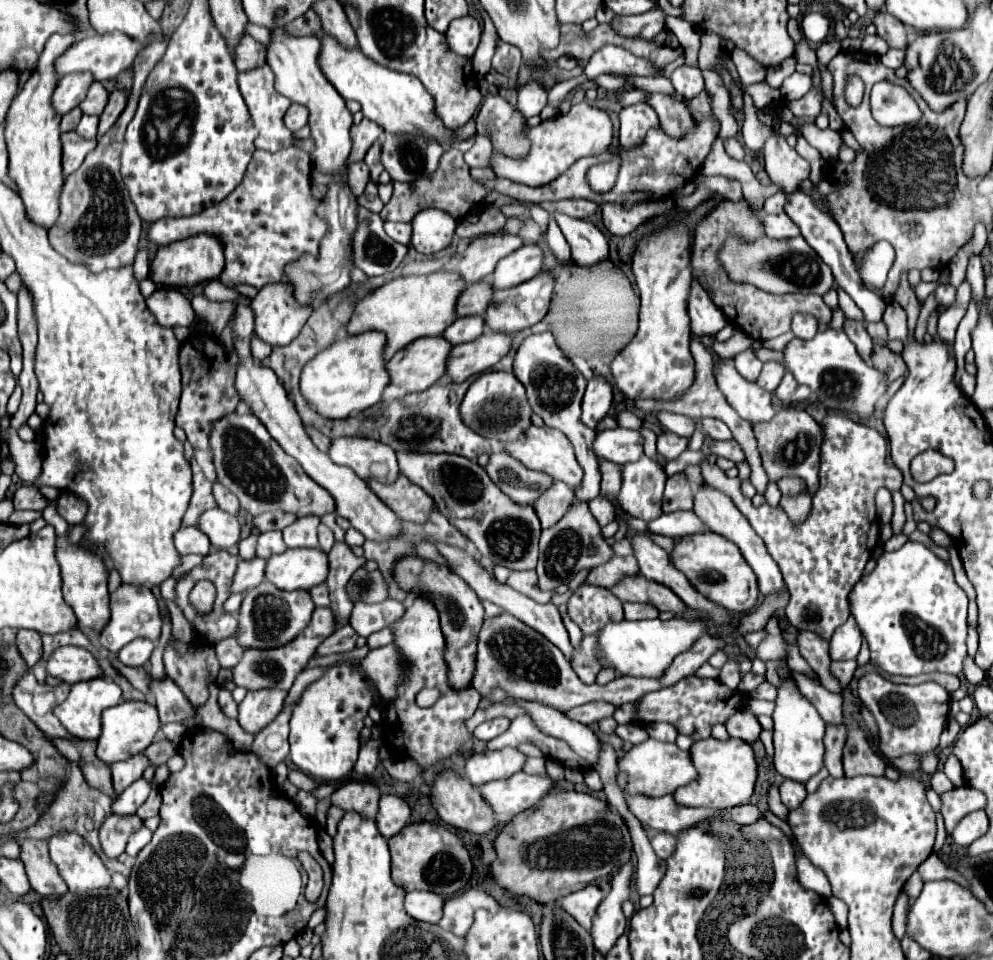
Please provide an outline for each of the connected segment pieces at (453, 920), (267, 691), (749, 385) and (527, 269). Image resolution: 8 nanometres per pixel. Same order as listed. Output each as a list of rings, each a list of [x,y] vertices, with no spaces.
[[[466,890],[446,902],[440,926],[444,930],[454,932],[456,936],[464,938],[474,922],[474,912],[478,908],[484,908],[488,912],[498,912],[498,908],[502,908],[502,906],[490,894],[486,894],[482,890]]]
[[[262,688],[258,692],[248,692],[238,706],[240,726],[250,734],[258,734],[262,728],[266,728],[266,724],[270,724],[270,720],[274,720],[274,716],[278,716],[284,698],[286,692],[278,688]]]
[[[714,352],[712,358],[714,358],[714,378],[726,402],[750,424],[772,420],[776,412],[770,402],[770,392],[760,388],[756,382],[744,380],[730,360],[722,360]]]
[[[530,244],[522,246],[510,256],[502,258],[492,274],[492,288],[502,290],[510,286],[518,286],[530,278],[534,278],[542,268],[542,254],[540,248]]]

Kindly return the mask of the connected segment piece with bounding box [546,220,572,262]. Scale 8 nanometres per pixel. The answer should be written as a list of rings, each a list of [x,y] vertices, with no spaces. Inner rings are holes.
[[[550,220],[548,224],[548,232],[546,232],[546,240],[548,240],[548,248],[550,252],[556,256],[556,260],[560,262],[566,262],[566,260],[572,260],[570,256],[570,246],[566,244],[566,238],[562,236],[558,224],[554,220]]]

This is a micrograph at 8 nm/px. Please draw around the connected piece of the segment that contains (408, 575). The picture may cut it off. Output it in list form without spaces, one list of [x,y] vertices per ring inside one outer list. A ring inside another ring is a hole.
[[[420,558],[400,560],[394,568],[394,576],[404,590],[424,594],[434,602],[434,606],[440,614],[442,632],[446,636],[444,660],[448,666],[450,688],[468,688],[472,684],[472,676],[474,676],[474,656],[476,656],[478,632],[484,622],[484,608],[482,608],[480,598],[460,576],[456,576],[454,572],[450,572],[444,566],[438,566],[434,562],[426,562]]]

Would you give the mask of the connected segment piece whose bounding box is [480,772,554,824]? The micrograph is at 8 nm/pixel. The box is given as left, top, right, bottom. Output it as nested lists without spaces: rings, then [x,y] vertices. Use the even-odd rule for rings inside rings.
[[[518,772],[506,780],[494,780],[486,786],[482,784],[480,794],[498,816],[498,824],[502,824],[510,816],[532,808],[552,790],[552,784],[554,782],[548,776],[530,776],[526,772]]]

